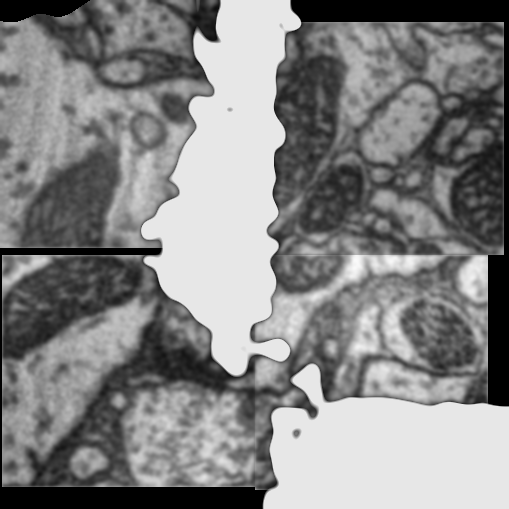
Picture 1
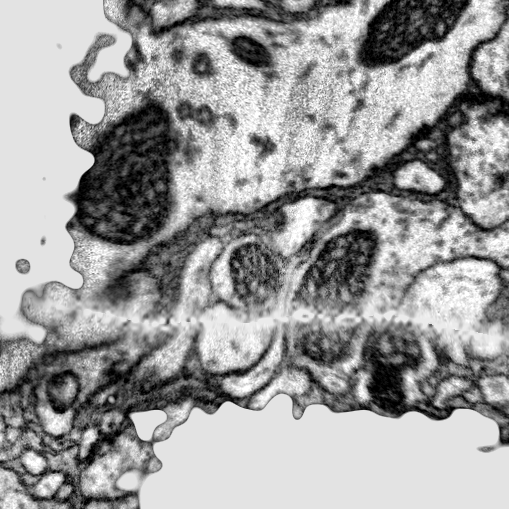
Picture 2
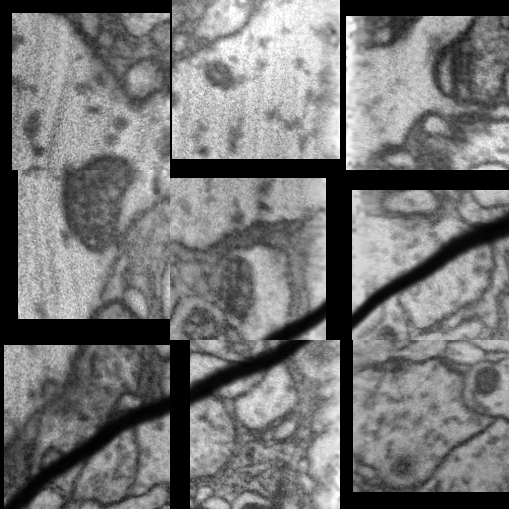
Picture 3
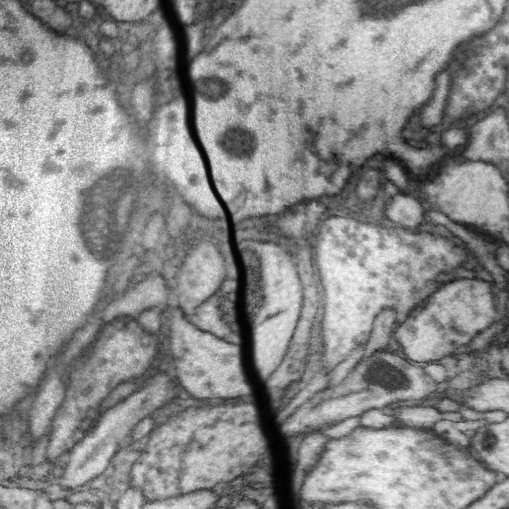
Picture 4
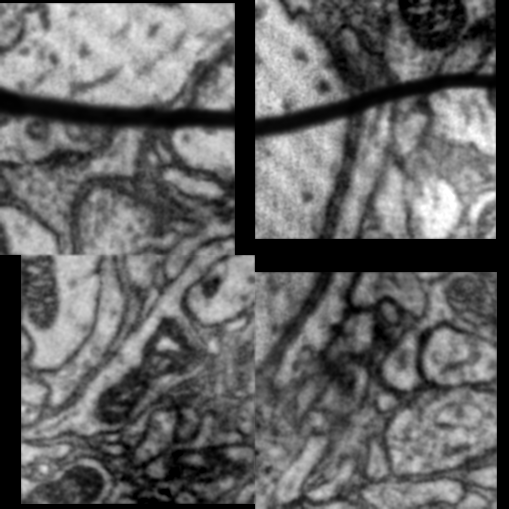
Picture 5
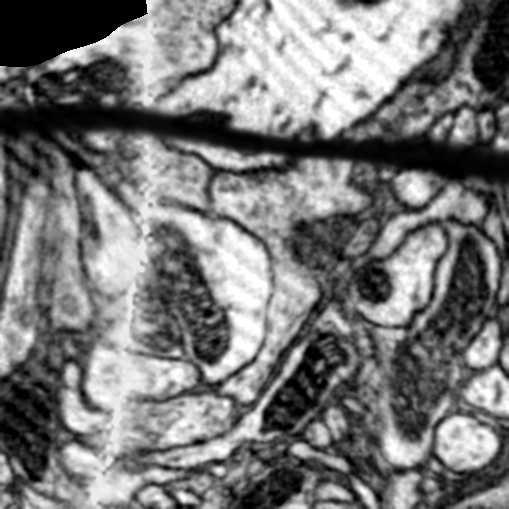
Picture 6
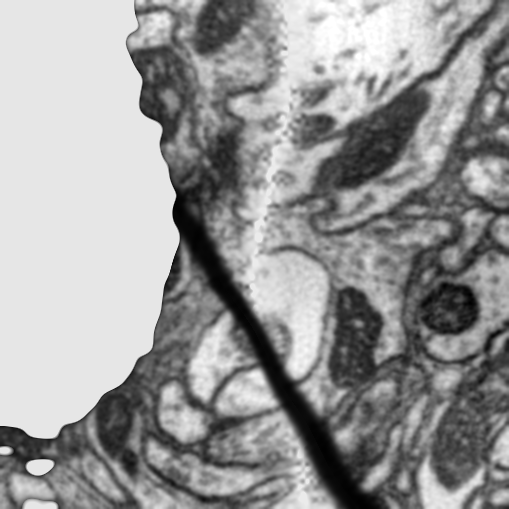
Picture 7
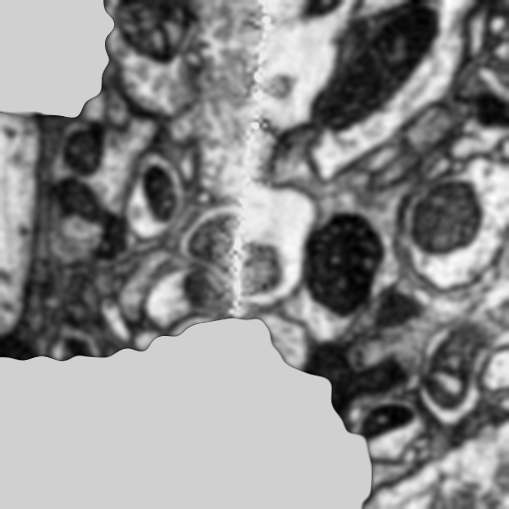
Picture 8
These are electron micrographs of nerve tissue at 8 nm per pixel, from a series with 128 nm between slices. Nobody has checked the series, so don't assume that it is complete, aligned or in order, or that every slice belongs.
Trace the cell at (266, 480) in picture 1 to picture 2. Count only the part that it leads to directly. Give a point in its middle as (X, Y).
(112, 423)

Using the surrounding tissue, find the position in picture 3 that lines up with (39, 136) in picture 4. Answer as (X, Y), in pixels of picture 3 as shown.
(17, 131)

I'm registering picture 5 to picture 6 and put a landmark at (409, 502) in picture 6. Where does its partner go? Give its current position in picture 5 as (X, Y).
(225, 484)

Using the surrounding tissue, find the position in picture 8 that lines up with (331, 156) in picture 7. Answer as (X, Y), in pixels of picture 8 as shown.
(338, 77)

